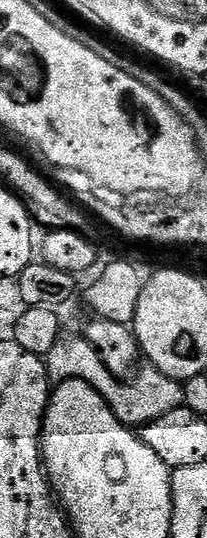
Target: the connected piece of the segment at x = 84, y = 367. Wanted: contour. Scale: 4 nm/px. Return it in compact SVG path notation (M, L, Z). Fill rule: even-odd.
M84 337L61 338L55 345L55 349L51 349L51 353L47 356L47 366L50 380L58 384L67 382L68 379L81 379L90 383L105 399L106 405L113 411L115 417L126 425L150 423L163 417L163 413L182 406L183 403L182 384L178 380L170 379L152 365L145 365L137 376L134 374L128 381L115 378L107 369L107 365L103 365L97 350Z

